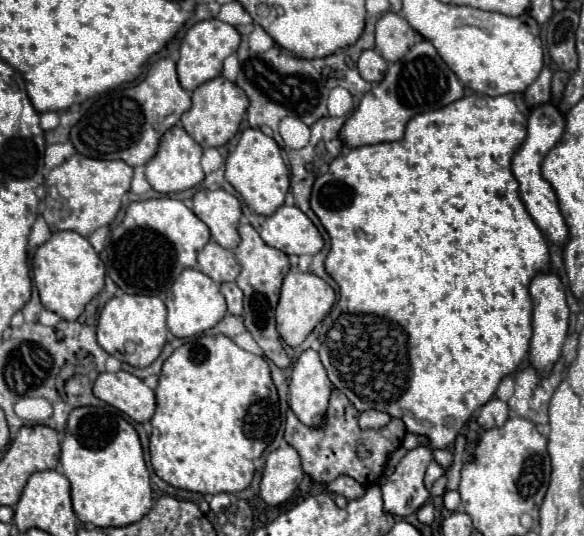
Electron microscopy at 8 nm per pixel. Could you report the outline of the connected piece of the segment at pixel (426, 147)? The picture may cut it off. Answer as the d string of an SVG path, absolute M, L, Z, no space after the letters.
M522 93L512 95L466 95L442 109L420 113L412 117L406 125L406 135L402 141L394 143L376 143L376 145L362 145L350 149L346 155L336 157L328 173L318 175L310 205L312 211L322 221L324 229L330 235L332 249L326 257L326 271L334 277L334 281L340 285L340 299L336 307L340 311L330 311L320 327L320 359L322 365L328 371L330 381L336 389L340 389L358 411L384 411L390 417L398 417L404 421L408 433L420 433L428 439L428 445L420 445L416 449L410 449L404 459L396 465L396 471L386 479L382 485L382 497L384 497L384 509L392 515L412 515L420 505L426 503L430 493L424 489L424 473L428 463L432 461L432 453L436 449L448 449L448 445L456 439L458 431L464 427L464 423L472 417L472 413L488 403L488 399L494 397L498 383L514 373L528 353L528 343L532 337L532 297L528 291L530 281L550 271L550 253L546 239L542 231L536 227L532 217L528 215L526 207L520 201L518 195L518 181L512 175L512 157L518 151L518 147L526 139L526 123L528 115L518 107L518 103L524 103Z

